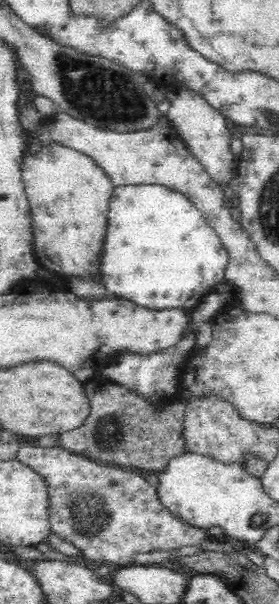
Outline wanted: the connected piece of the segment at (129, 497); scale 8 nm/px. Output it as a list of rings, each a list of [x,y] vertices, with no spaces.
[[[29,440],[18,446],[16,460],[29,466],[45,483],[50,532],[74,544],[87,560],[128,566],[140,552],[195,546],[210,536],[208,530],[191,525],[169,510],[157,495],[157,488],[149,485],[138,470],[93,461],[59,444],[52,448],[35,446]]]

